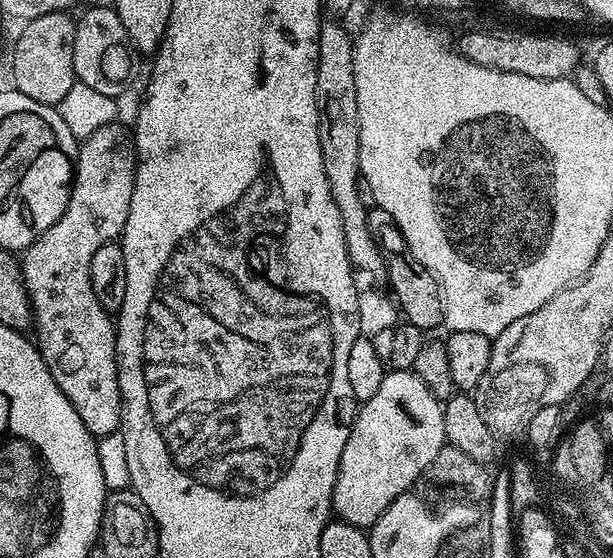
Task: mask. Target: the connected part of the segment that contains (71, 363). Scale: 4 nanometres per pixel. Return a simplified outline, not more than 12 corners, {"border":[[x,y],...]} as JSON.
{"border":[[78,145],[64,216],[21,275],[55,384],[96,439],[121,429],[117,327],[91,256],[120,239],[137,145]]}

